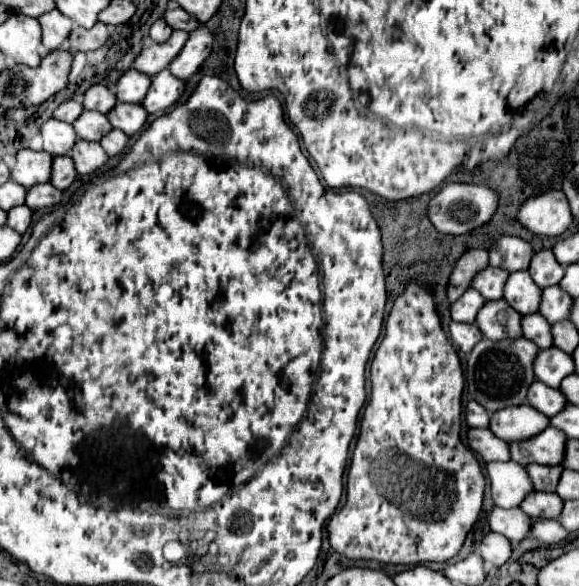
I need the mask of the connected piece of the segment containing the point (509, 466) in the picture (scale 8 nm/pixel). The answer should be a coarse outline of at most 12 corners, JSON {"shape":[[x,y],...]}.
{"shape":[[514,461],[488,463],[492,501],[518,507],[532,491]]}

